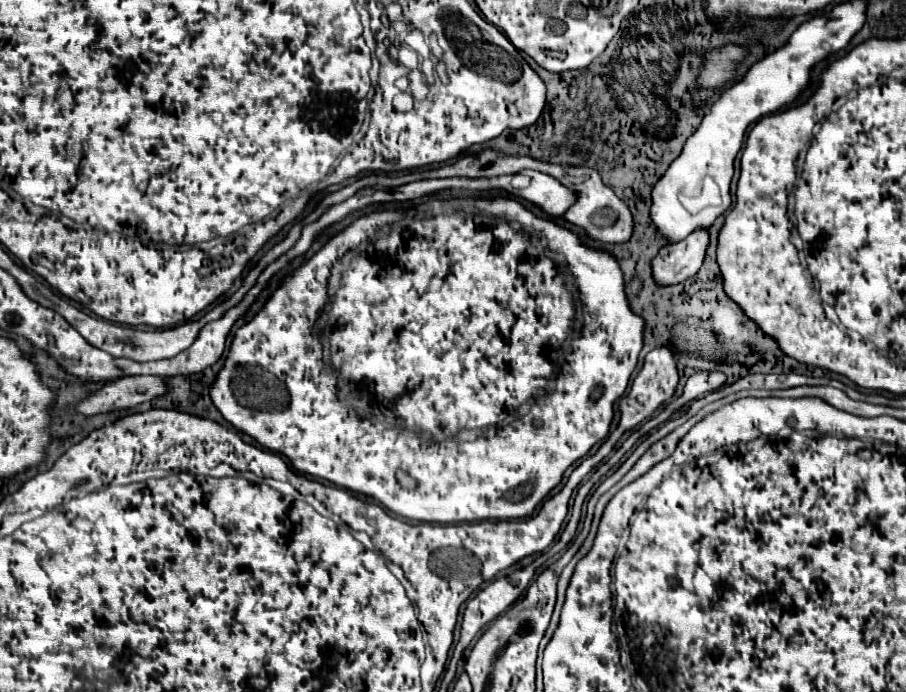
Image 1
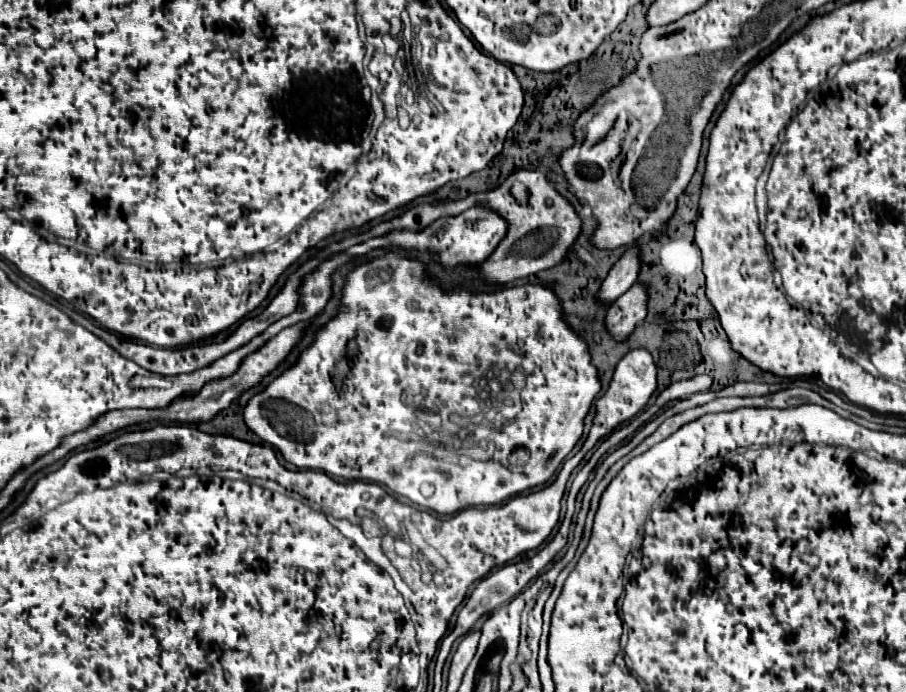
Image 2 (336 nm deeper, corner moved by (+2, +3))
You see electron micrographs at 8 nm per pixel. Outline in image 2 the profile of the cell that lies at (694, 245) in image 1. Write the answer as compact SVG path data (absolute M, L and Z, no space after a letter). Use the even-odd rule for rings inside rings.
M633 284L623 296L619 296L607 308L607 332L617 340L627 340L639 320L647 314L647 290L641 284Z

